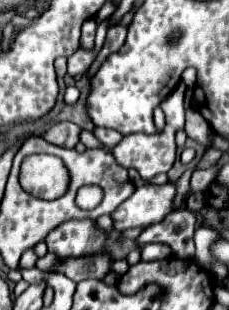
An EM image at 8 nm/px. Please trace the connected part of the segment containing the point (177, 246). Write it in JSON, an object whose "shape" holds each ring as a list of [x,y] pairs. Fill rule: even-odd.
{"shape":[[[193,209],[171,211],[161,223],[155,223],[135,239],[137,247],[147,243],[167,243],[179,259],[193,259],[193,233],[197,227],[197,213]]]}

